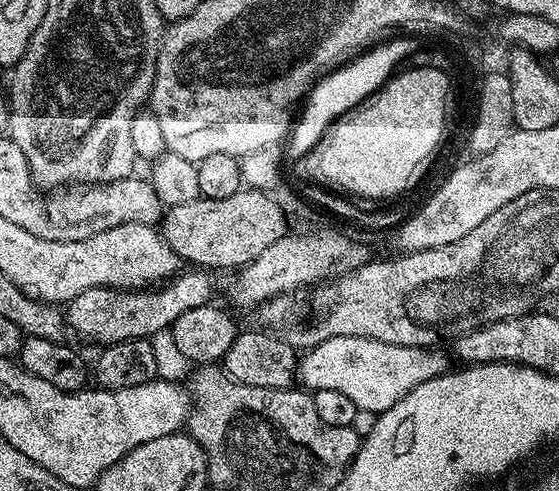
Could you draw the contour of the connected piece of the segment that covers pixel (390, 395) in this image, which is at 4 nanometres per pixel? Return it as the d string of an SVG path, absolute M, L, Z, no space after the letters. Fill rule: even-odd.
M333 336L310 347L304 353L307 354L304 358L302 355L297 372L308 391L329 388L332 392L342 392L349 396L349 400L353 400L356 408L378 416L393 408L401 396L413 392L417 384L425 384L425 380L448 373L447 358L441 351L426 346L385 344L381 340L369 340L361 336Z

